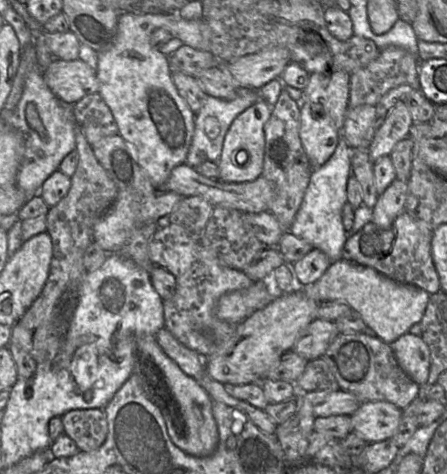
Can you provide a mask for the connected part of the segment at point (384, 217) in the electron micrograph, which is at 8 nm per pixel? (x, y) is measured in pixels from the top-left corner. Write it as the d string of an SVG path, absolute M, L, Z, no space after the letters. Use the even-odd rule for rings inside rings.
M395 178L386 190L378 195L372 207L371 221L380 228L388 228L396 217L404 211L407 182Z

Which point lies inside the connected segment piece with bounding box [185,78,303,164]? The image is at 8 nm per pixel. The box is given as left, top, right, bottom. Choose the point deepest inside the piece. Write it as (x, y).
(211, 123)

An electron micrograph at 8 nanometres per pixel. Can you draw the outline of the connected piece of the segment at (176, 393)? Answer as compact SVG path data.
M145 334L138 338L133 372L139 376L147 397L159 408L172 442L187 454L198 457L211 455L216 450L219 442L217 423L212 413L213 400L196 380L185 374L180 367L166 355L157 343L155 335Z

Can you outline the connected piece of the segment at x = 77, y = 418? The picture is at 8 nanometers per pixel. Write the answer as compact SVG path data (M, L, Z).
M75 409L61 416L64 433L76 444L80 451L98 449L106 440L107 418L103 409Z

